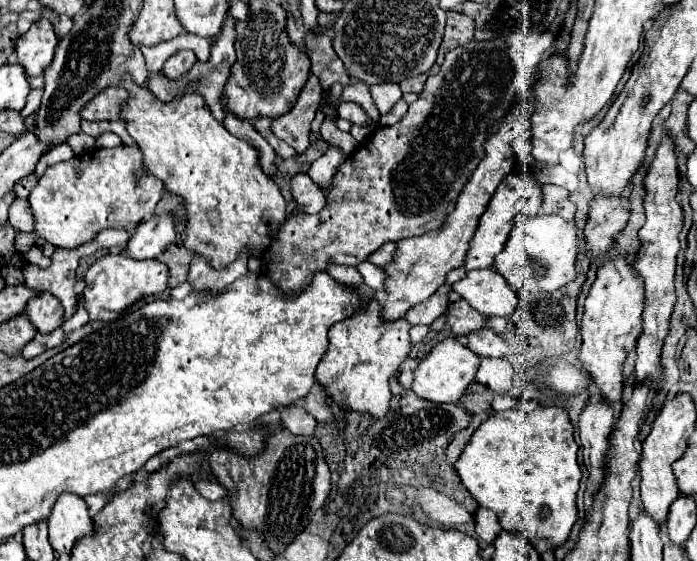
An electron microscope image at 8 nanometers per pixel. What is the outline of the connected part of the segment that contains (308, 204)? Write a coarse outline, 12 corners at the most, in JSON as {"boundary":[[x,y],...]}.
{"boundary":[[307,173],[291,177],[301,213],[319,213],[327,203]]}

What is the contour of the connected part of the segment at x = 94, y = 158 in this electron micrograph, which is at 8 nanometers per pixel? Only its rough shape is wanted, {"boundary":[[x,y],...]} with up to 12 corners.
{"boundary":[[137,145],[47,167],[37,237],[75,249],[153,215],[163,185]]}

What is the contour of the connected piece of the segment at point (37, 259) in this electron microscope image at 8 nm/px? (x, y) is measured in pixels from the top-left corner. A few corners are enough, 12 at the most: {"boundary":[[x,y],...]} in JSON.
{"boundary":[[31,247],[24,259],[33,265],[46,269],[51,259],[40,252],[39,247]]}

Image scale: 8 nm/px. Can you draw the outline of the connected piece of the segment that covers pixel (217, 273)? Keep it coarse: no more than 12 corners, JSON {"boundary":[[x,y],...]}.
{"boundary":[[247,253],[225,269],[213,269],[195,255],[189,283],[197,291],[217,293],[247,273]]}

